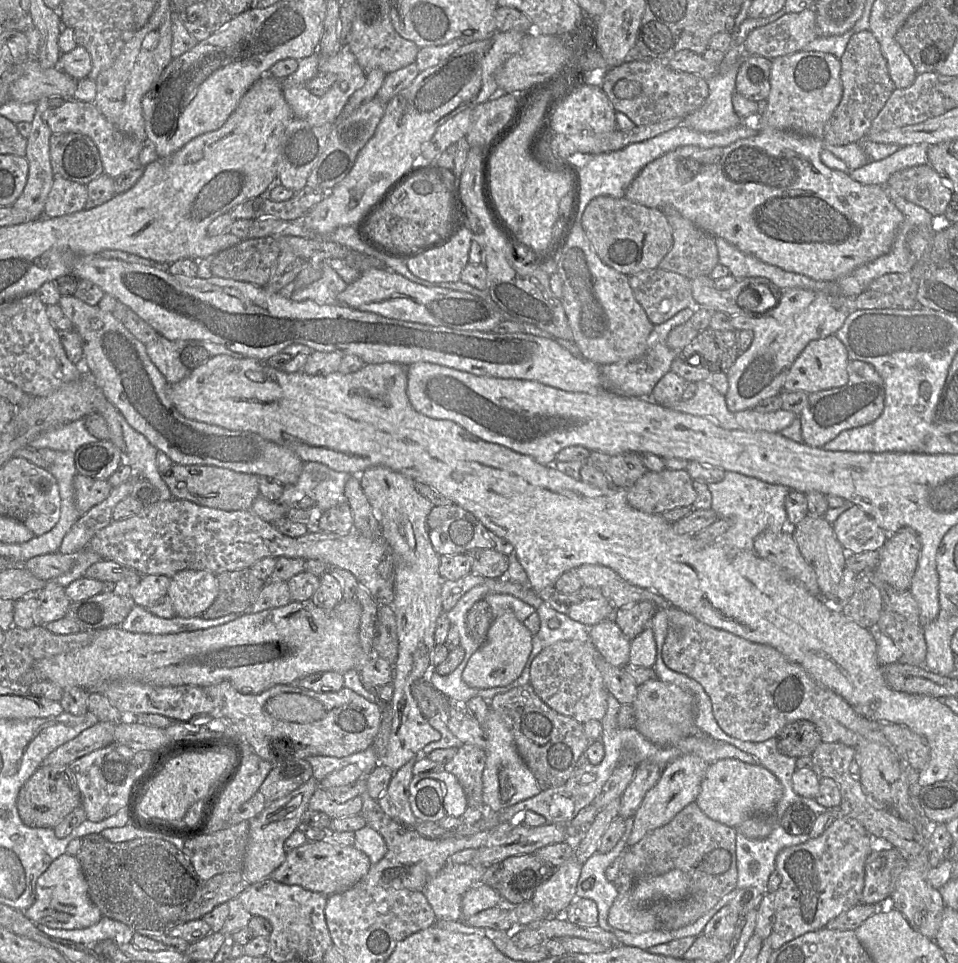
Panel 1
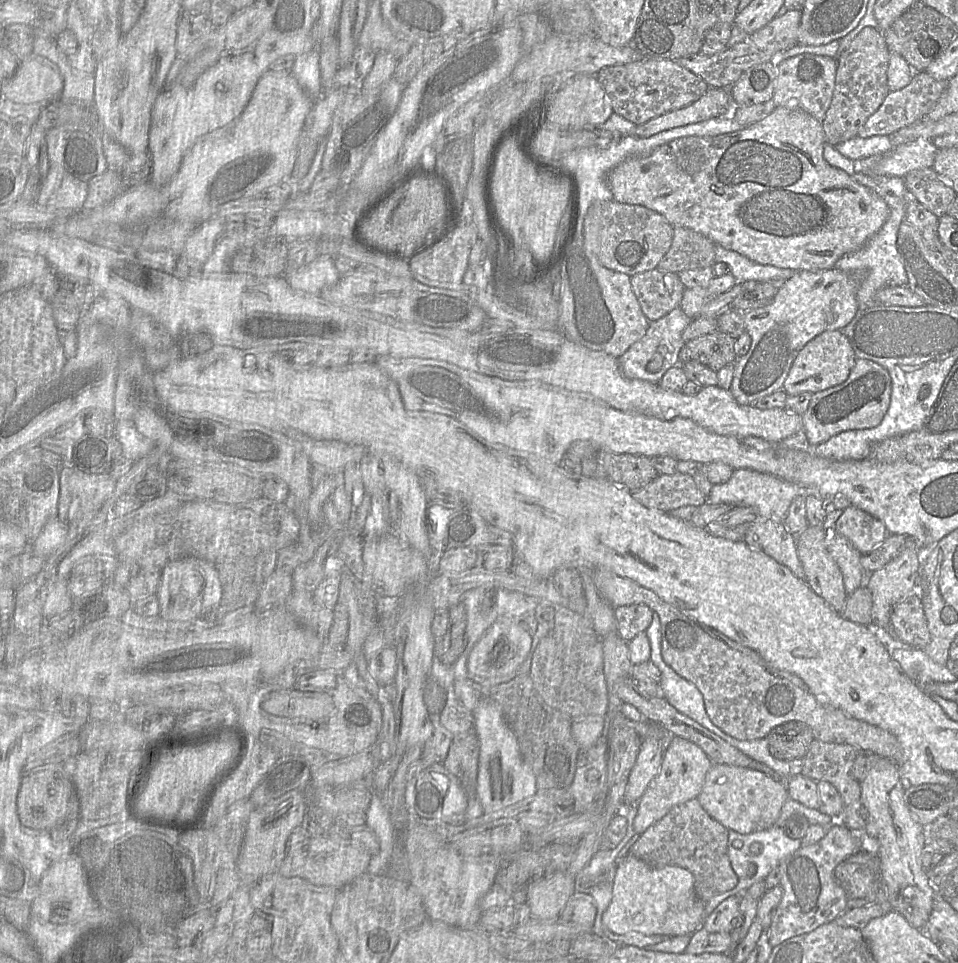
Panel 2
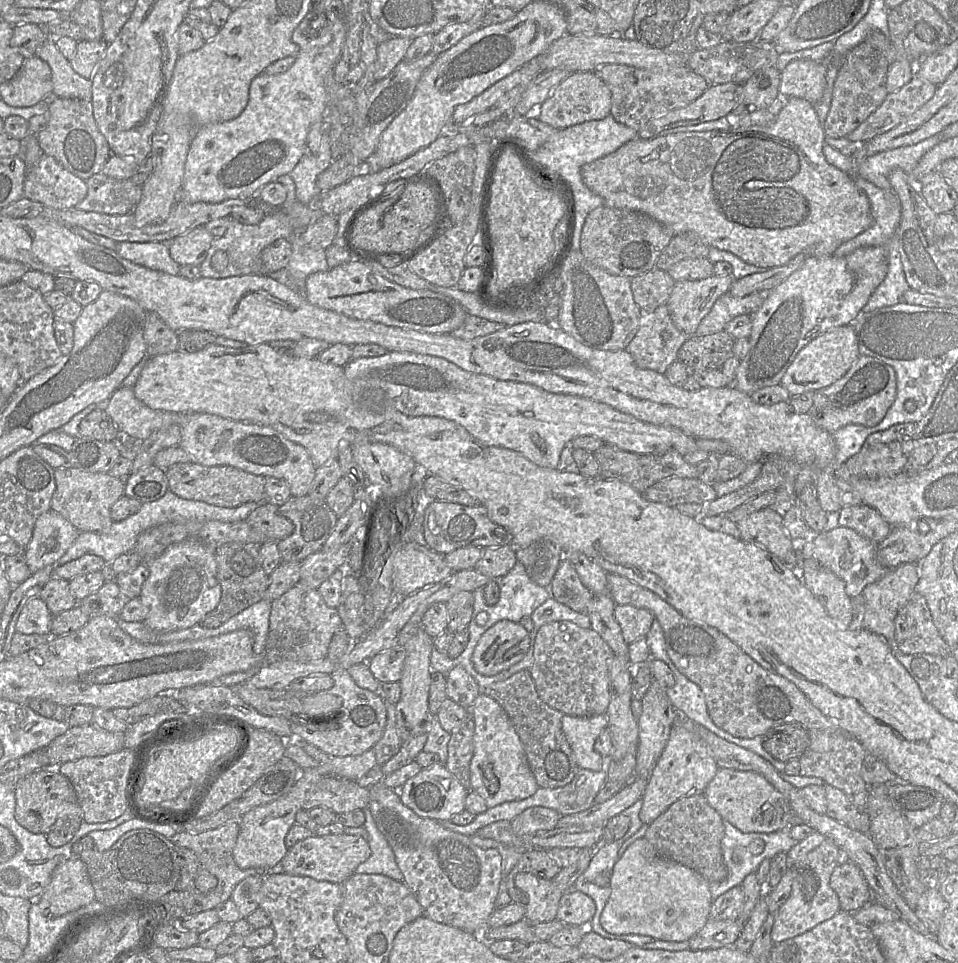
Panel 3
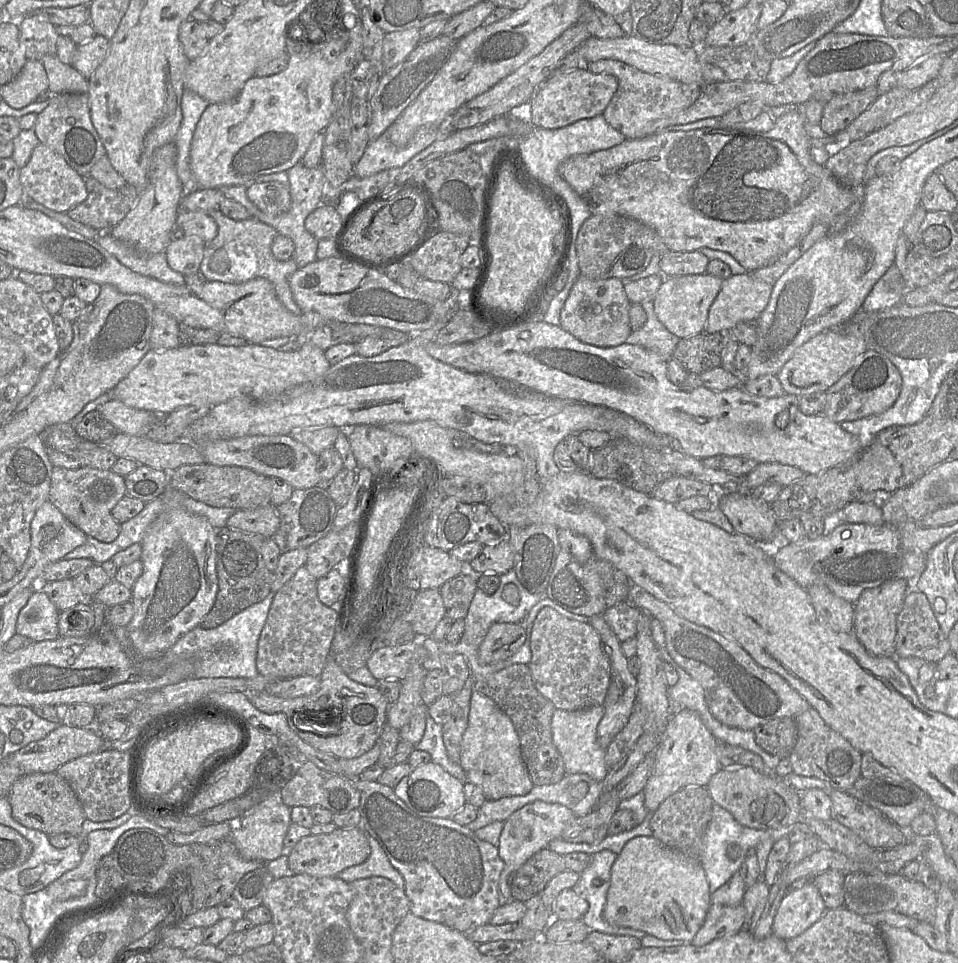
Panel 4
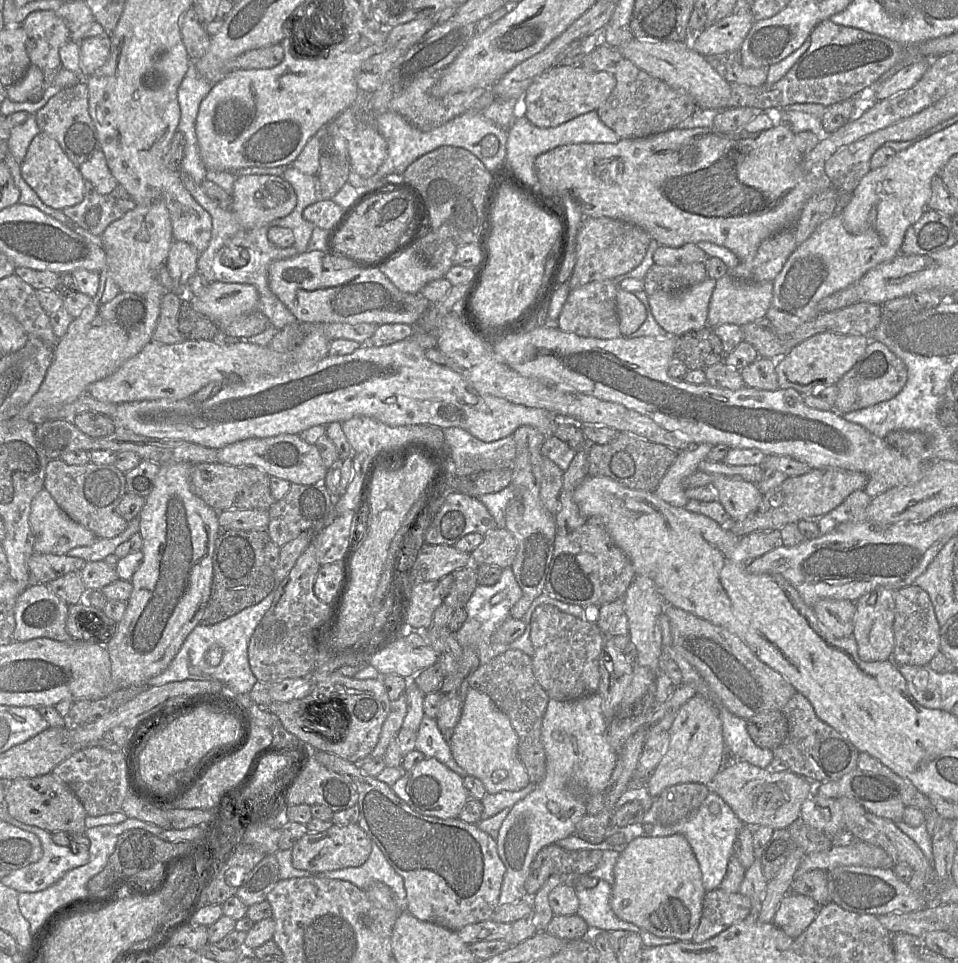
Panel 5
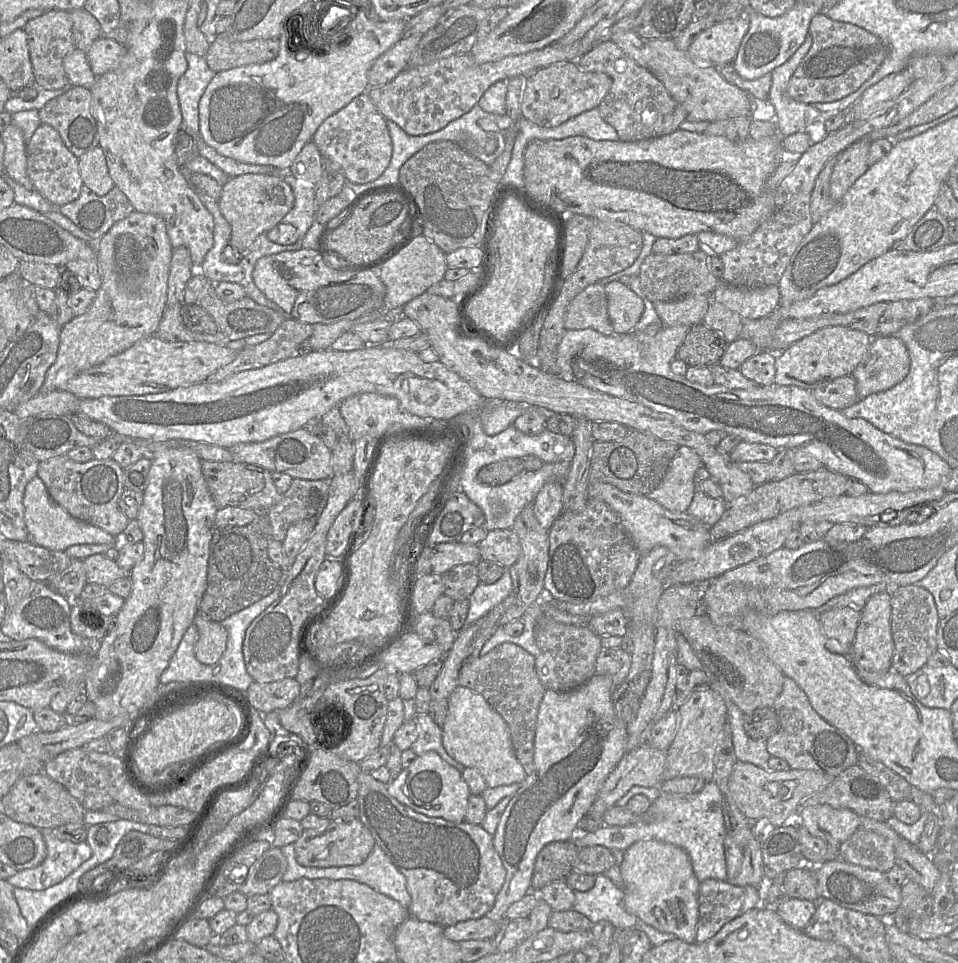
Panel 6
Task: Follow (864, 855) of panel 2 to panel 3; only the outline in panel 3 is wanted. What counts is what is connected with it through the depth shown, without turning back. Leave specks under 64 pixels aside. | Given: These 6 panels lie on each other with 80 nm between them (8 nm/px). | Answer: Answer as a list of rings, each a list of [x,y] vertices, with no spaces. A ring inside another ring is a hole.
[[[843,861],[833,870],[830,886],[838,896],[840,911],[853,913],[872,901],[872,892],[859,867]]]

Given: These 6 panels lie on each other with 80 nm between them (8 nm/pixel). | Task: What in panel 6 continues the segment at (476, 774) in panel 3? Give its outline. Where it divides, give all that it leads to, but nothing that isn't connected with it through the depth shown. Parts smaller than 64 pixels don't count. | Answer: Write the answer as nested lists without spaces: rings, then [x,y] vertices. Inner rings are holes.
[[[458,685],[449,697],[448,712],[441,729],[447,753],[464,767],[477,769],[488,787],[521,784],[525,780],[527,775],[515,755],[507,723],[481,694]]]

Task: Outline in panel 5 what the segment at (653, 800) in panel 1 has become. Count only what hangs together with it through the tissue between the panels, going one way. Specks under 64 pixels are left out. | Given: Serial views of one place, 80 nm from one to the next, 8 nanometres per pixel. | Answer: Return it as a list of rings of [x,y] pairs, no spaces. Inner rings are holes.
[[[696,694],[678,711],[669,730],[670,742],[666,754],[646,782],[650,796],[658,798],[667,787],[682,783],[710,785],[726,764],[722,722],[716,708],[704,697]]]

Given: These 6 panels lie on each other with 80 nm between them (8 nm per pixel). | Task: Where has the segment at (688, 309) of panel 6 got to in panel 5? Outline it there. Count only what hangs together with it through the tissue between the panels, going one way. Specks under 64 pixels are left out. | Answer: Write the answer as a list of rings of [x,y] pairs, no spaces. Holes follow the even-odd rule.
[[[708,277],[677,292],[650,294],[649,303],[655,320],[670,335],[678,337],[708,326],[709,304],[716,281]]]

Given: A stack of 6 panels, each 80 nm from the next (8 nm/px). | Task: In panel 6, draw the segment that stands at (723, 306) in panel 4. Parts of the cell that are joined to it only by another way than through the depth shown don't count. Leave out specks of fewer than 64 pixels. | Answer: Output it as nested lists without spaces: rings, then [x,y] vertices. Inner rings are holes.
[[[720,280],[712,293],[712,299],[738,313],[741,318],[760,319],[770,315],[780,303],[778,286],[743,288]]]

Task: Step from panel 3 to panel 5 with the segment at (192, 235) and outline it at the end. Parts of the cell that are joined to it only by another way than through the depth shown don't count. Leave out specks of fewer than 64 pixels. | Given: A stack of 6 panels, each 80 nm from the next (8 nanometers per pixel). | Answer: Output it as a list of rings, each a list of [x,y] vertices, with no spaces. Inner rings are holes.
[[[174,240],[166,260],[166,267],[177,288],[188,285],[198,272],[197,262],[200,253],[189,243]]]

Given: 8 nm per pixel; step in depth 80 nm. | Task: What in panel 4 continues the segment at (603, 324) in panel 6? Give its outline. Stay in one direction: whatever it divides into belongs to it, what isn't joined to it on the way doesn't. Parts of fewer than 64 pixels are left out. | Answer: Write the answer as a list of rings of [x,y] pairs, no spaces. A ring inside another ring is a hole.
[[[579,275],[561,310],[559,326],[583,343],[598,347],[618,346],[632,333],[631,304],[620,278],[591,279]]]

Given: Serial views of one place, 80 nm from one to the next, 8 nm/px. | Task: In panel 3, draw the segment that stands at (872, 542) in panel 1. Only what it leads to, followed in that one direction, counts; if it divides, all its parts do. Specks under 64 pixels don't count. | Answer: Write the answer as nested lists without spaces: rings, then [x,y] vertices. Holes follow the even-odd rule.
[[[865,504],[842,507],[838,523],[840,527],[850,528],[875,544],[882,542],[892,528],[877,510]]]

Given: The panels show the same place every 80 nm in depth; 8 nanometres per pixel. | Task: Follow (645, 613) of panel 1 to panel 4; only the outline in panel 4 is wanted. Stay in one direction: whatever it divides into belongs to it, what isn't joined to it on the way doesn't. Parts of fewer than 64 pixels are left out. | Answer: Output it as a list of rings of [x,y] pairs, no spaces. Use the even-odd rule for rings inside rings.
[[[623,601],[607,609],[602,616],[617,638],[623,642],[636,636],[641,613],[640,609]]]

